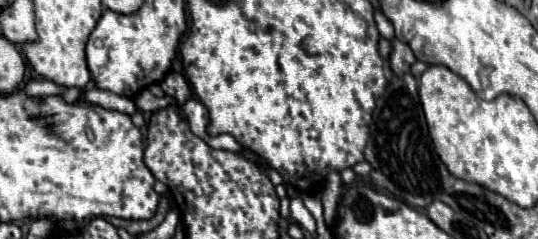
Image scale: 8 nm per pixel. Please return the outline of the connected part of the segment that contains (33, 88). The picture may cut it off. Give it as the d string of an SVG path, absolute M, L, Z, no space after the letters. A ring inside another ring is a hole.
M32 79L32 81L28 81L28 83L24 85L24 91L26 91L28 95L32 95L32 97L38 97L38 99L44 99L44 97L48 97L48 95L64 93L62 87L54 85L54 83L48 81L48 79Z

